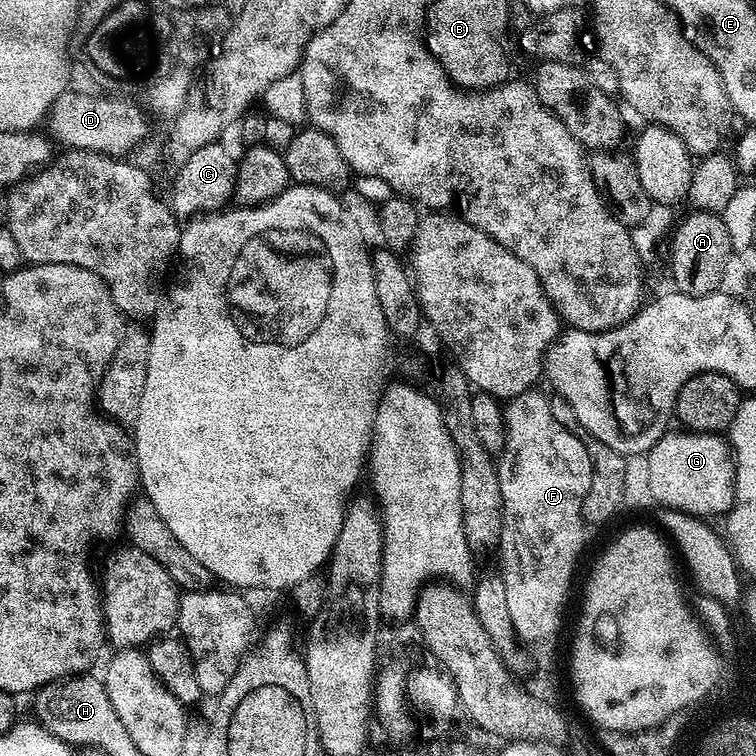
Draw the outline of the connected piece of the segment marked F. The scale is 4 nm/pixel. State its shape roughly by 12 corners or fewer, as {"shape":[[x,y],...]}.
{"shape":[[540,390],[507,401],[498,569],[513,633],[562,628],[586,446]]}

